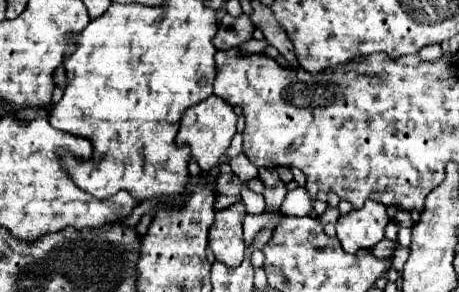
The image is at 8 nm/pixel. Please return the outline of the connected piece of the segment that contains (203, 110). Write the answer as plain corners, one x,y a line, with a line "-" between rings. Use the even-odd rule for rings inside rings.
212,95
206,101
202,101
200,105
188,109
188,113
184,113
184,121
176,135
176,145
180,145
180,147
188,145
192,149
192,157
198,161
200,169
210,171
226,155
226,149
230,147
230,141
236,135
236,121
238,121
238,117
234,113
234,109
222,97

